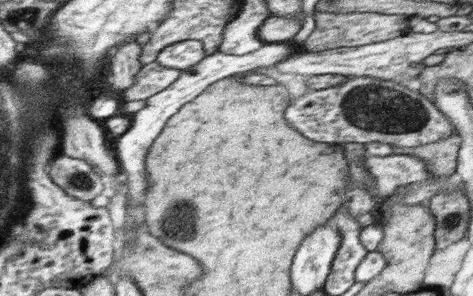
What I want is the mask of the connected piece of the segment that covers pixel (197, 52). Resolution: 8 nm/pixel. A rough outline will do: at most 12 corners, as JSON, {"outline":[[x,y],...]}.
{"outline":[[197,40],[175,42],[157,64],[184,71],[206,55]]}

